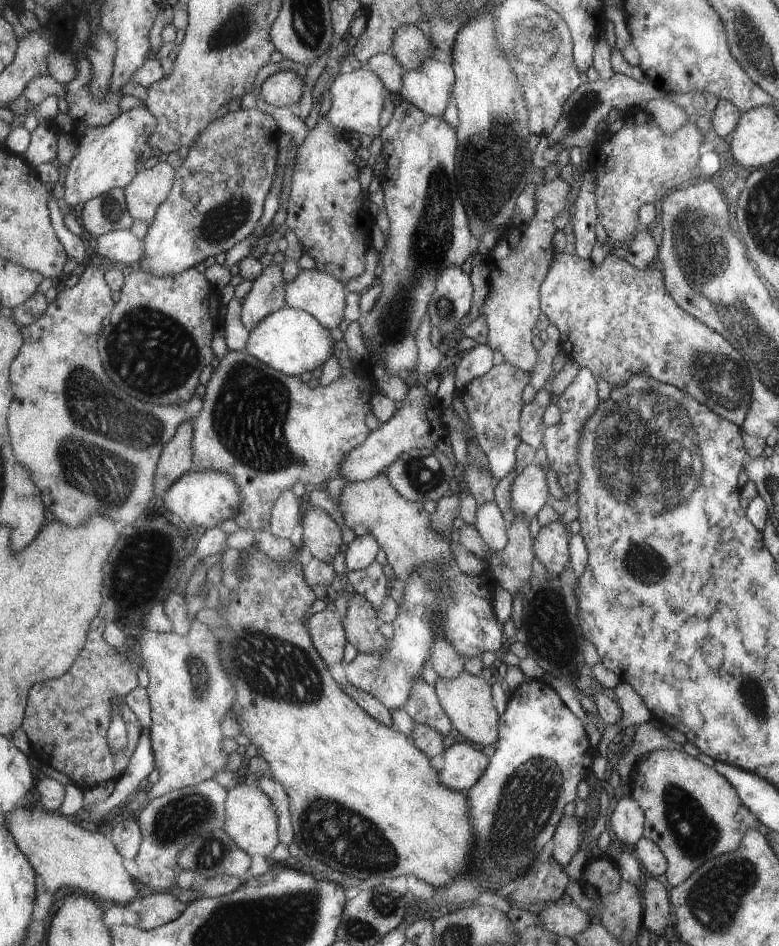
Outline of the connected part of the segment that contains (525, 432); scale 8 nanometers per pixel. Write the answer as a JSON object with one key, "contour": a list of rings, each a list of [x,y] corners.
{"contour":[[[547,388],[539,389],[533,399],[522,406],[518,434],[523,444],[534,449],[542,446],[542,434],[546,429],[543,425],[542,414],[547,405],[551,403],[551,398],[552,395],[549,394]]]}

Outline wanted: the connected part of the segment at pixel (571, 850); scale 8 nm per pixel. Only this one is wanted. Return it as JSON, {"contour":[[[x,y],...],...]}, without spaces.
{"contour":[[[565,815],[560,818],[556,826],[555,836],[552,837],[552,857],[561,865],[565,866],[571,860],[580,844],[579,824],[582,819]]]}

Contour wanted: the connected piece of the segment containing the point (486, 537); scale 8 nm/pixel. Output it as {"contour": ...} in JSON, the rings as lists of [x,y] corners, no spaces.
{"contour":[[[494,501],[477,505],[476,519],[473,526],[479,536],[488,544],[490,551],[501,550],[507,542],[507,524]]]}

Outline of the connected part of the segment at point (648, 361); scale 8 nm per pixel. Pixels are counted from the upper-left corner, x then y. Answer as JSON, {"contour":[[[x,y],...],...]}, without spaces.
{"contour":[[[610,250],[599,264],[577,255],[557,253],[543,284],[539,285],[538,297],[540,311],[559,332],[559,350],[580,368],[588,368],[596,380],[603,379],[610,388],[615,388],[622,387],[639,373],[645,374],[660,383],[677,387],[735,426],[743,424],[752,394],[744,357],[728,339],[677,305],[664,286],[663,270],[658,265],[637,270]]]}

